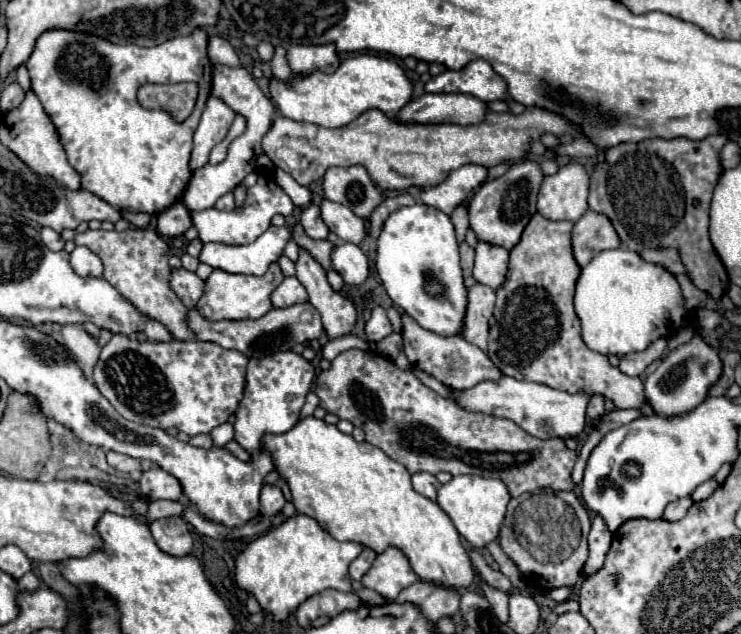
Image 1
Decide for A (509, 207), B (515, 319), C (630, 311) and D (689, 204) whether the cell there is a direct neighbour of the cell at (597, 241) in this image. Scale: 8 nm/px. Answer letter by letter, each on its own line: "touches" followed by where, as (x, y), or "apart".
A: apart
B: touches (572, 248)
C: touches (601, 251)
D: touches (610, 223)

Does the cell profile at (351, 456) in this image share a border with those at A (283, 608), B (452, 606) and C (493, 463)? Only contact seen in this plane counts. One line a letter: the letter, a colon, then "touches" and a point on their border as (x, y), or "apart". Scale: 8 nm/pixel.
A: touches (328, 532)
B: touches (441, 584)
C: touches (389, 457)

